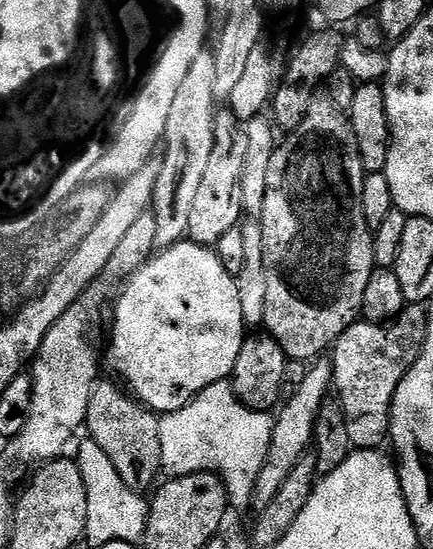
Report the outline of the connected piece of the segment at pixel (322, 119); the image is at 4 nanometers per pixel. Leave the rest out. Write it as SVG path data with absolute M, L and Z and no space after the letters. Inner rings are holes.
M317 96L309 104L309 112L305 120L295 130L286 135L287 138L275 147L273 160L269 160L269 180L265 188L265 208L261 215L263 227L263 251L265 252L265 316L263 326L266 333L281 344L281 348L287 353L288 359L306 363L308 360L318 359L326 355L334 347L335 341L348 330L354 322L360 321L363 313L363 301L365 300L365 287L369 285L369 276L377 268L373 260L373 230L367 225L363 209L361 208L361 188L365 171L359 153L355 147L355 137L351 131L351 123L344 111L338 110L326 96Z

